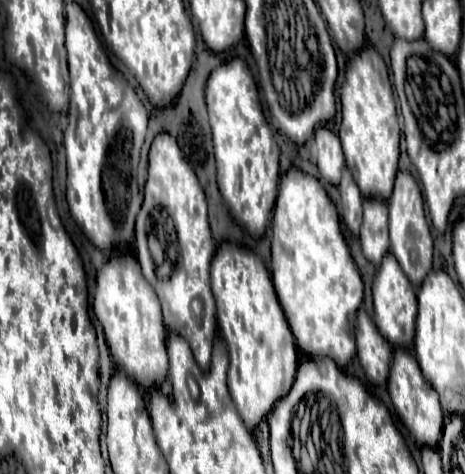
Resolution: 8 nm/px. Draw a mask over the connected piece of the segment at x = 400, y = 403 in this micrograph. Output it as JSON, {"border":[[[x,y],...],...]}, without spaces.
{"border":[[[394,349],[394,361],[388,377],[388,393],[390,393],[396,417],[404,423],[404,427],[410,431],[414,441],[424,447],[426,445],[436,447],[444,427],[444,413],[438,401],[438,393],[434,391],[432,385],[424,381],[422,371],[418,369],[418,361],[406,349]]]}

